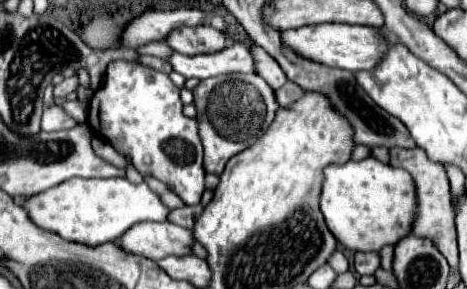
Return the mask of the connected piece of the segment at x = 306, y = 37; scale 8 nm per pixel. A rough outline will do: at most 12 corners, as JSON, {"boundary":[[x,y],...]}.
{"boundary":[[320,23],[282,31],[298,57],[370,71],[390,39],[376,29]]}

